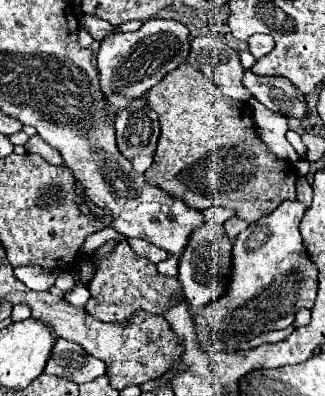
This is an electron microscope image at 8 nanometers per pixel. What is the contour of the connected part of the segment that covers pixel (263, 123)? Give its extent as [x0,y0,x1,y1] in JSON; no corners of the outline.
[248,97,297,164]

